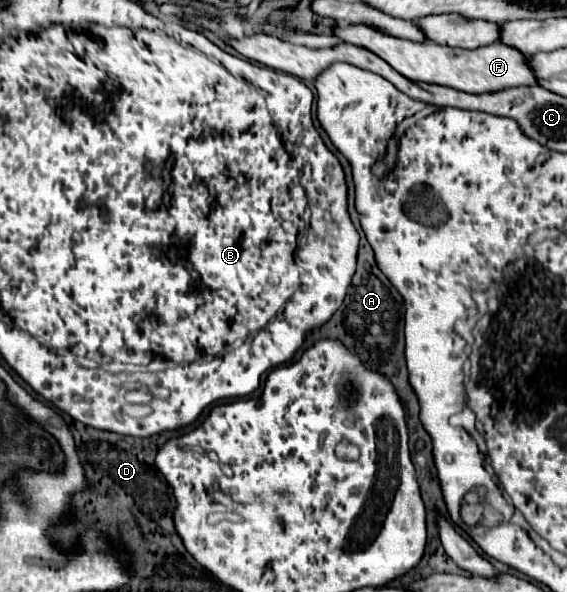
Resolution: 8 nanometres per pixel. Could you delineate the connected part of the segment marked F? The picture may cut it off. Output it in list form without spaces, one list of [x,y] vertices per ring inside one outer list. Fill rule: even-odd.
[[[349,25],[349,27],[333,27],[333,35],[339,37],[343,43],[351,43],[357,47],[363,47],[367,51],[373,51],[381,59],[385,59],[395,71],[403,73],[407,79],[417,83],[435,83],[445,85],[453,89],[463,89],[467,93],[491,93],[501,91],[509,87],[521,87],[521,85],[535,85],[535,75],[527,65],[527,59],[513,47],[491,43],[485,47],[477,47],[473,51],[469,49],[451,49],[443,45],[435,45],[431,41],[415,43],[399,37],[385,35],[381,31],[375,31],[367,25]]]

